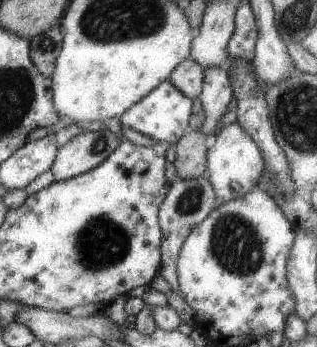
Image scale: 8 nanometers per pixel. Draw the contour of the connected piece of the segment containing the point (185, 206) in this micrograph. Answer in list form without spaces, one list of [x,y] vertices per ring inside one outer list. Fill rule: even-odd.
[[[205,174],[192,180],[178,180],[176,184],[169,186],[168,193],[164,201],[160,204],[157,222],[160,228],[162,241],[160,242],[160,264],[158,264],[157,274],[160,275],[170,285],[170,289],[178,292],[176,276],[176,256],[180,251],[182,242],[190,234],[190,230],[199,224],[208,212],[218,204],[215,201],[214,192],[210,182],[206,180]]]

